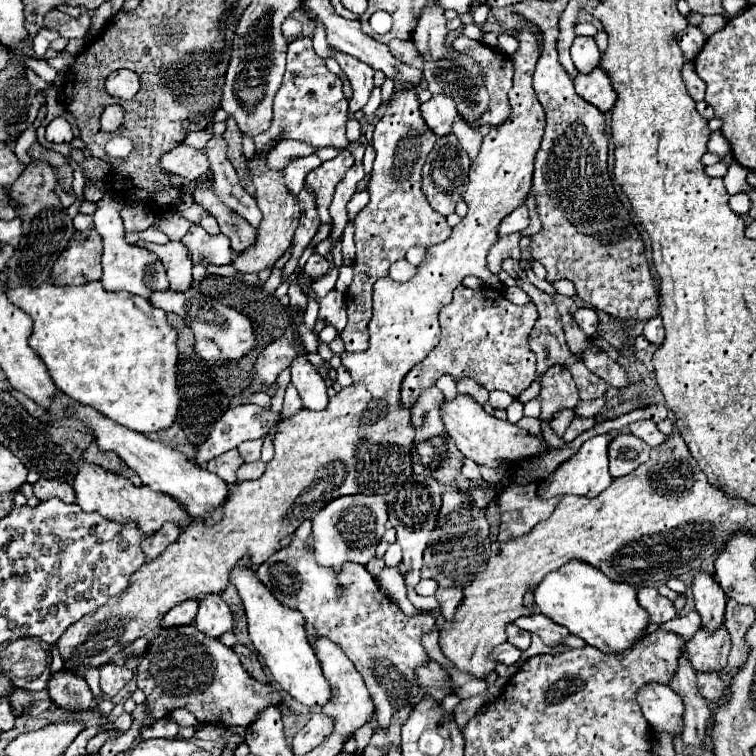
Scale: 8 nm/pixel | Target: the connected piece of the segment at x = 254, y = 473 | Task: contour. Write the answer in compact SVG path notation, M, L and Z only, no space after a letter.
M257 460L251 464L243 464L237 474L239 474L239 482L243 482L243 480L255 480L255 478L263 476L263 472L265 472L265 462Z

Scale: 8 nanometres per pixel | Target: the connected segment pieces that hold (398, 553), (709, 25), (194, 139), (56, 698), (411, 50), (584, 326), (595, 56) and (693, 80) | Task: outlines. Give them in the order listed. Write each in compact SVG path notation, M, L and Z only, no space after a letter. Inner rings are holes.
M397 541L389 546L383 559L386 566L397 566L402 561L402 550Z
M709 15L703 16L702 24L698 27L707 37L709 37L715 32L718 32L721 26L725 26L725 18L723 18L723 16ZM719 22L723 22L723 24L719 24Z
M203 130L203 132L191 132L191 134L185 138L185 144L193 146L193 148L197 148L197 150L203 150L203 148L207 146L207 142L209 142L211 136L213 136L213 134L207 132L207 130Z
M59 670L53 674L49 682L49 694L55 706L65 710L89 710L93 702L93 694L83 676L73 676L67 670Z
M391 40L391 42L387 44L387 48L389 48L389 52L391 52L397 60L401 60L403 64L409 64L409 66L415 66L415 68L421 68L421 66L423 66L423 58L419 56L419 52L417 52L417 48L415 48L413 42Z
M579 308L573 318L575 318L575 322L581 326L581 330L583 330L585 334L593 336L593 334L597 332L599 320L597 320L597 314L595 314L593 308Z
M577 36L573 46L571 46L571 58L573 58L573 64L575 68L581 72L581 74L587 74L591 72L593 68L599 66L599 58L601 58L601 52L595 44L593 38L587 38L587 36Z
M687 62L687 64L683 66L683 80L685 80L687 92L695 96L695 102L703 100L703 96L705 96L705 84L703 84L703 80L697 76L693 62Z

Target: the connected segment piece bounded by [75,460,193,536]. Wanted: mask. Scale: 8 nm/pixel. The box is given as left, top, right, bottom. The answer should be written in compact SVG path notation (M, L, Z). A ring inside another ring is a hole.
M85 460L79 462L79 472L75 476L75 496L77 496L77 504L85 512L97 512L103 518L115 520L119 524L135 522L137 528L145 536L151 536L151 534L159 532L165 522L173 522L179 528L185 528L193 522L191 516L187 516L187 512L183 512L183 506L173 496L167 496L163 492L155 492L147 486L137 488L127 478L123 478L119 474L113 474L113 472L107 472L101 466L87 464Z

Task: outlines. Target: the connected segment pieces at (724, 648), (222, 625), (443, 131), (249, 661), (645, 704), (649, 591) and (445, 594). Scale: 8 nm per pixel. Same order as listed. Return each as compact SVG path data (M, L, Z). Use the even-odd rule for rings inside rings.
M723 628L715 632L699 630L687 642L687 660L697 672L719 672L727 666L727 656L731 648L729 632Z
M207 594L203 600L199 600L195 626L199 628L199 632L211 638L217 638L223 632L231 630L233 614L219 594Z
M435 94L429 102L421 104L421 116L435 136L447 136L451 132L451 122L457 116L455 100L445 94Z
M233 644L231 646L233 650L235 650L235 654L239 656L239 660L241 660L241 664L243 664L243 668L255 678L255 680L261 680L261 682L267 682L267 676L265 676L265 672L263 672L263 666L261 666L261 662L259 662L259 658L257 658L257 654L255 652L251 652L247 646L243 646L243 644Z
M647 684L647 688L641 688L637 696L643 716L647 716L655 732L667 732L671 736L683 734L685 706L677 692L663 684Z
M637 588L639 604L649 612L651 622L669 622L677 616L677 610L671 600L663 598L655 588Z
M439 588L435 592L435 598L439 602L439 608L443 612L445 620L451 620L451 616L455 616L455 608L459 608L461 600L463 600L463 590L461 588Z

